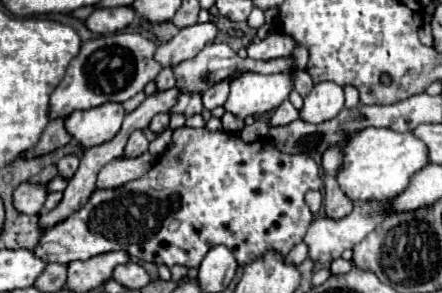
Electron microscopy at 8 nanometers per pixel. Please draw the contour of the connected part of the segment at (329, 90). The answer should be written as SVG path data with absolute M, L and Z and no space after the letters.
M326 80L316 84L312 92L304 98L300 116L310 124L320 124L338 116L342 108L344 108L344 88Z

